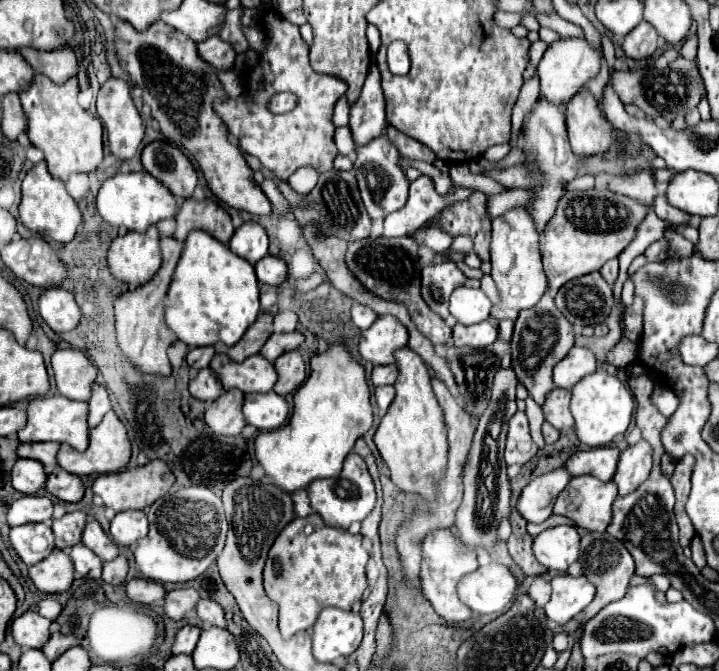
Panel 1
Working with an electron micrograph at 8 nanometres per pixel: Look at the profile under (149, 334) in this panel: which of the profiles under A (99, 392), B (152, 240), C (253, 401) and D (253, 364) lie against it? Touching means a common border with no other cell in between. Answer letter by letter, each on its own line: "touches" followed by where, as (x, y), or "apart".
A: apart
B: touches (157, 270)
C: apart
D: apart

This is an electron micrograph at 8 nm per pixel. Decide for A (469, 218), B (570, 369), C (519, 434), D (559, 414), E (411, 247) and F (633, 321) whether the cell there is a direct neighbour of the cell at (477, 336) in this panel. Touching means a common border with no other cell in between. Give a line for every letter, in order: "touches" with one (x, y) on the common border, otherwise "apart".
A: apart
B: apart
C: apart
D: apart
E: touches (451, 332)
F: apart

